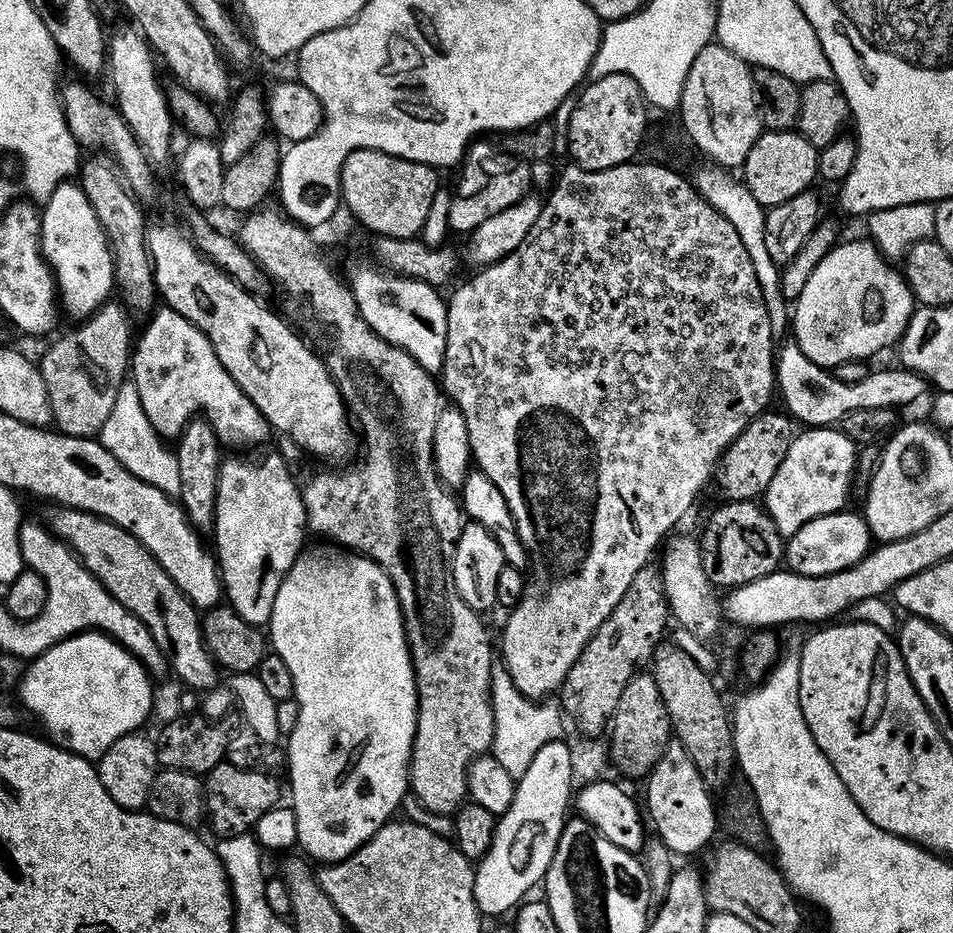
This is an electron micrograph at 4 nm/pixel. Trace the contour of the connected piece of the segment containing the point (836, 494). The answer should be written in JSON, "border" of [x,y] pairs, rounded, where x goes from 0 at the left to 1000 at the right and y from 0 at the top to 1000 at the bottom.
{"border":[[[854,457],[832,468],[812,512],[800,529],[801,543],[806,546],[820,574],[832,574],[846,559],[887,543],[898,483],[899,477],[893,468],[873,457]]]}

